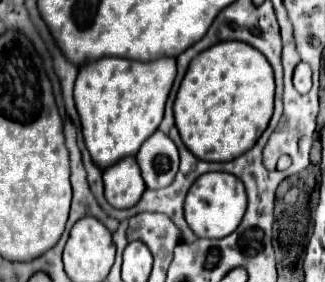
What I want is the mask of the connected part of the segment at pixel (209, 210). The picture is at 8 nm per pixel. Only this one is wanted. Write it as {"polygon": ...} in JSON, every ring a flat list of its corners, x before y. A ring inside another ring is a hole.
{"polygon":[[207,172,195,180,185,200,185,220,199,238,225,238,237,230,247,208,243,182,227,172]]}

